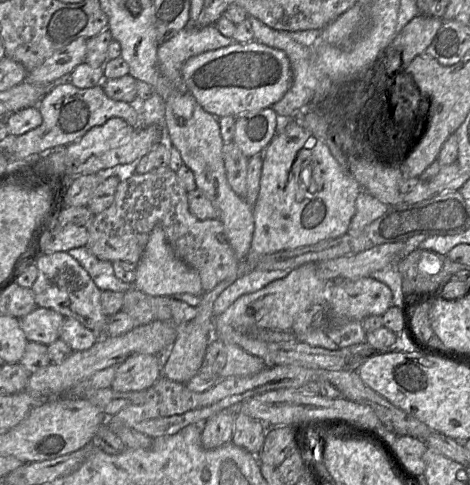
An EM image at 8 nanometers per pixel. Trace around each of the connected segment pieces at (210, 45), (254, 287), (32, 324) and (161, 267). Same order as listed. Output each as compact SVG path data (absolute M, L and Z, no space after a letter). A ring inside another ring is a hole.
M190 24L157 49L158 68L163 77L181 93L189 92L181 69L191 57L229 46L233 38L223 36L214 25L196 27Z
M253 270L245 275L239 276L215 299L213 304L214 318L224 312L242 295L256 292L271 282L286 277L289 272L287 270Z
M36 306L29 314L18 319L27 341L49 345L59 338L64 317L51 309Z
M159 226L152 229L141 259L136 264L135 274L134 288L149 296L172 296L184 293L201 296L202 294L199 275L174 253L166 240L165 232Z

